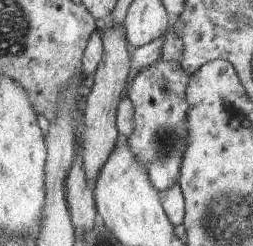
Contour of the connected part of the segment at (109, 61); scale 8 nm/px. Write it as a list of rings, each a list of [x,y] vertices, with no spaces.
[[[111,26],[103,29],[104,36],[104,60],[97,68],[94,78],[94,84],[86,99],[86,108],[84,120],[86,123],[82,133],[81,151],[84,153],[84,166],[89,183],[95,185],[100,176],[100,169],[116,144],[122,139],[118,130],[118,107],[121,100],[127,97],[127,89],[133,75],[132,53],[129,53],[129,40],[126,36],[126,29],[123,26]]]

